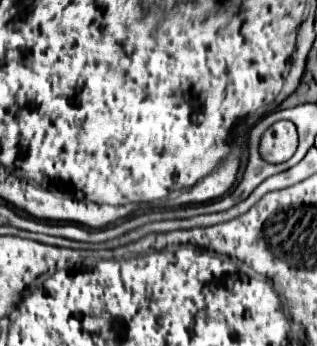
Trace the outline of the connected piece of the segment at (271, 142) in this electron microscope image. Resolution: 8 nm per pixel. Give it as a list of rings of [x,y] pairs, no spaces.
[[[288,120],[274,123],[260,141],[260,155],[268,163],[282,163],[292,157],[298,147],[298,133]]]

